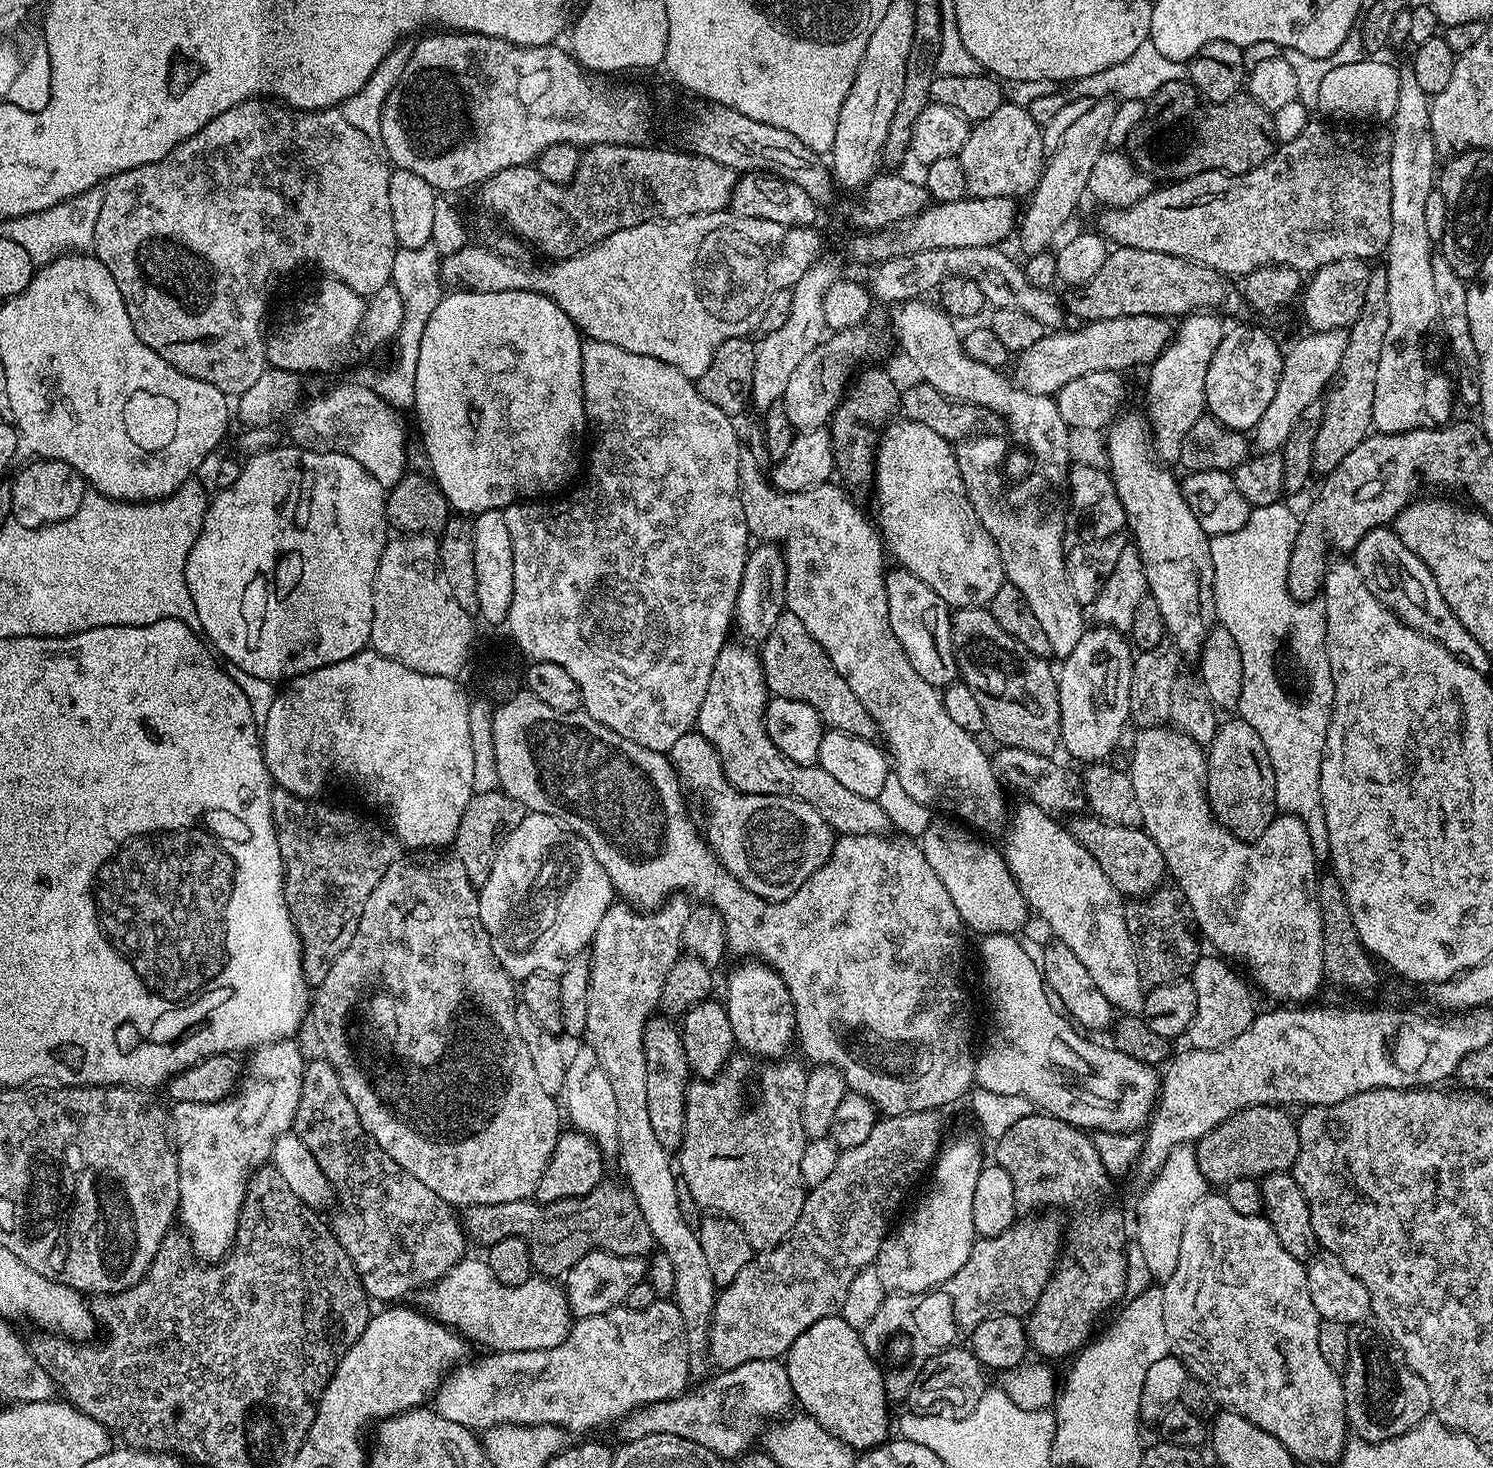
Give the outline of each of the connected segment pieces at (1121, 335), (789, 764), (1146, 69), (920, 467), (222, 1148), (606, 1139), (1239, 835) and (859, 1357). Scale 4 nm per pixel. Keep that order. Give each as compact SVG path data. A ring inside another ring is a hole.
M1123 316L1090 320L1083 326L1076 326L1080 328L1073 332L1049 331L1038 342L1034 342L1034 346L1015 357L1014 382L1030 394L1052 396L1066 386L1066 382L1082 378L1082 374L1098 370L1123 373L1124 368L1132 368L1135 364L1151 365L1174 339L1173 325L1168 324L1171 323L1162 316Z
M729 642L714 662L714 674L710 674L710 686L706 686L706 698L698 710L694 728L714 746L722 762L725 778L740 792L770 794L771 796L793 796L818 810L833 833L854 834L887 833L890 821L886 810L877 799L862 798L854 790L846 790L826 770L818 766L807 768L786 758L770 742L764 725L764 707L768 705L770 693L762 670L759 651L747 643Z
M1147 40L1142 42L1142 46L1138 46L1138 50L1134 50L1134 54L1130 54L1130 58L1126 58L1126 62L1118 62L1106 70L1098 70L1098 74L1090 74L1086 78L1078 78L1065 83L1063 86L1057 87L1056 92L1035 99L1027 109L1030 118L1034 118L1036 124L1043 126L1070 103L1076 101L1095 102L1105 98L1115 98L1120 102L1123 100L1146 102L1151 96L1158 94L1158 90L1162 90L1162 86L1166 86L1166 82L1184 80L1185 76L1186 68L1181 61L1166 58L1166 54L1158 51L1158 46L1154 46L1151 40Z
M896 418L885 427L879 445L876 450L876 471L874 473L874 489L876 488L876 520L881 541L892 556L896 559L895 563L899 567L904 568L910 574L914 574L918 578L922 578L922 582L926 582L926 586L930 586L930 590L934 590L934 594L938 594L938 598L942 598L953 609L957 608L983 608L991 605L994 594L998 594L998 590L1006 583L1004 567L1002 566L1002 558L996 549L994 538L990 538L990 534L982 526L980 519L974 514L974 506L970 506L968 495L966 494L966 486L962 482L962 474L958 470L958 462L953 445L942 438L942 434L934 434L934 430L930 430L930 426L922 426L922 422L914 422L903 418Z
M295 1039L264 1044L247 1057L246 1067L238 1087L227 1100L199 1104L182 1102L170 1108L170 1126L186 1126L190 1138L198 1138L204 1156L212 1154L216 1190L204 1194L204 1220L188 1220L183 1231L192 1244L192 1252L201 1262L224 1259L232 1251L236 1233L240 1231L240 1211L248 1192L248 1179L257 1168L263 1168L272 1159L274 1142L279 1136L292 1131L298 1098L302 1098L302 1078L306 1056L300 1053ZM252 1056L252 1057L251 1057Z
M581 1043L576 1053L567 1057L568 1069L562 1093L562 1108L573 1129L591 1136L605 1157L612 1158L620 1151L618 1142L618 1101L614 1099L614 1086L598 1062L598 1054L590 1043ZM564 1099L564 1100L563 1100Z
M1233 718L1217 727L1211 744L1206 748L1206 767L1208 778L1208 801L1210 810L1218 823L1238 840L1257 840L1266 834L1266 826L1277 819L1276 791L1274 790L1274 766L1270 766L1270 754L1266 754L1266 746L1262 746L1262 738L1258 738L1258 730L1250 726L1250 722Z
M843 1315L827 1316L814 1326L810 1326L794 1342L794 1346L786 1357L786 1367L792 1395L801 1404L803 1411L816 1419L818 1426L834 1438L846 1442L857 1450L877 1448L889 1439L888 1407L890 1401L884 1389L884 1374L875 1358L871 1356L864 1345L864 1337L850 1322L846 1322Z

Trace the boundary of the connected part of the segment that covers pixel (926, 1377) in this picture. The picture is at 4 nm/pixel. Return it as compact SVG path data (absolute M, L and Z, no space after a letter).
M953 1346L939 1352L926 1362L920 1371L920 1379L912 1385L906 1401L907 1407L920 1416L938 1416L942 1420L957 1420L970 1410L982 1398L986 1391L984 1384L986 1369L971 1350L964 1346Z

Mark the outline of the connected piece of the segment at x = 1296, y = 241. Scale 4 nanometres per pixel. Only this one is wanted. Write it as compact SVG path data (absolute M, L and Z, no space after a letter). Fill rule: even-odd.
M1308 124L1299 129L1293 140L1285 140L1272 153L1271 158L1254 170L1239 174L1225 174L1223 172L1203 172L1197 176L1191 176L1188 180L1177 180L1165 183L1163 186L1153 187L1134 206L1129 208L1104 208L1100 216L1099 231L1113 245L1121 248L1133 248L1134 250L1154 250L1158 254L1174 254L1178 258L1192 260L1195 264L1206 266L1215 272L1221 272L1229 278L1243 278L1249 276L1254 270L1258 270L1267 264L1281 264L1298 270L1301 274L1317 272L1324 264L1338 262L1344 256L1365 262L1372 262L1375 256L1383 257L1388 251L1390 242L1390 166L1388 165L1389 145L1384 144L1368 132L1351 132L1351 127L1336 126L1340 128L1327 128L1324 124Z

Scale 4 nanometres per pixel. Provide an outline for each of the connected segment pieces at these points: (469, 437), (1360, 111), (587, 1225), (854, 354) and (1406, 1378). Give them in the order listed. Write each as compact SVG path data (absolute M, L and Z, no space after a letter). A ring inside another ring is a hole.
M467 290L449 291L439 302L438 306L434 306L434 314L430 314L430 320L426 322L426 326L422 330L422 338L418 346L418 354L416 355L416 369L414 370L414 413L416 412L416 420L420 423L420 436L424 455L426 457L427 471L430 473L436 485L442 490L442 494L448 500L449 509L455 510L460 514L479 514L486 510L503 510L509 508L511 504L517 502L532 502L537 498L548 498L553 494L559 493L563 484L568 484L581 471L582 464L575 460L576 447L580 444L580 435L583 437L586 432L586 421L584 418L584 387L582 386L582 333L577 328L575 322L558 307L550 298L546 298L542 294L534 294L533 292L470 292Z
M1354 58L1348 64L1336 64L1326 78L1322 78L1322 87L1318 89L1318 102L1316 108L1324 111L1328 116L1337 116L1337 121L1352 122L1348 120L1384 120L1391 121L1394 110L1398 106L1398 86L1401 75L1395 72L1390 65L1380 58Z
M601 1182L590 1194L541 1204L535 1199L501 1204L473 1204L462 1212L467 1239L481 1246L517 1236L526 1242L533 1269L545 1278L563 1277L586 1254L609 1252L619 1256L647 1257L654 1241L638 1210L634 1194L623 1183Z
M861 326L833 331L813 352L802 358L798 370L794 370L782 403L786 418L797 433L824 428L831 421L832 411L844 399L844 393L853 379L852 367L859 360L866 359L872 348L872 340L866 329L867 327Z
M1361 1322L1349 1327L1348 1361L1342 1369L1342 1379L1349 1429L1369 1444L1400 1436L1429 1419L1432 1403L1426 1382L1408 1369L1403 1356L1375 1323Z

